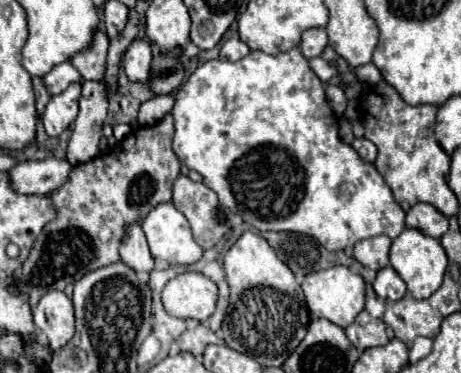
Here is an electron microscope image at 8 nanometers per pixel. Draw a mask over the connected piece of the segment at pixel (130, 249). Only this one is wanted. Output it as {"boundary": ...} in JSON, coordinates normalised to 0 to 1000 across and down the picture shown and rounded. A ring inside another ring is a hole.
{"boundary":[[[304,603],[278,609],[278,625],[260,657],[260,694],[295,732],[334,721],[334,694],[321,673],[321,651],[317,651],[317,635],[312,635]]]}

